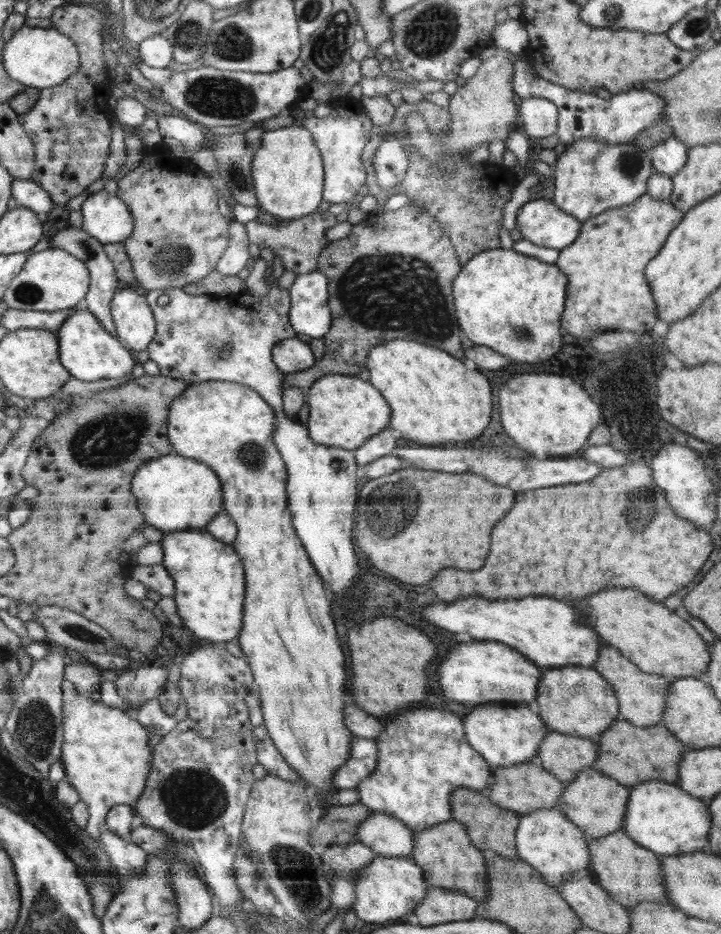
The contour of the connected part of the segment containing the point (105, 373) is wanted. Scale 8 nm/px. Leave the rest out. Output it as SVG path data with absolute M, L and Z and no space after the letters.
M83 303L70 309L71 315L55 332L58 339L60 362L73 373L74 378L92 382L105 378L122 378L132 372L132 354L114 338L101 322L83 306Z

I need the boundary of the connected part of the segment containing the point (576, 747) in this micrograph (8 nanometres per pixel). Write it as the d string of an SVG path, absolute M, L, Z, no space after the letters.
M547 731L535 760L561 783L570 784L579 772L591 767L599 755L598 740Z

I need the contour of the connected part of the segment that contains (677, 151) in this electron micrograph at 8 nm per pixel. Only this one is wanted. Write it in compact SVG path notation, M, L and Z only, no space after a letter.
M674 136L652 148L650 153L653 171L672 178L684 168L689 146Z

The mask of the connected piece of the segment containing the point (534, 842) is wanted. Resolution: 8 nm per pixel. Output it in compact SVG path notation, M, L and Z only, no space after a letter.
M540 808L520 815L515 845L518 858L533 866L555 888L560 888L573 872L591 870L588 838L559 808Z

